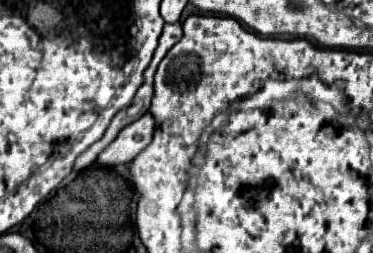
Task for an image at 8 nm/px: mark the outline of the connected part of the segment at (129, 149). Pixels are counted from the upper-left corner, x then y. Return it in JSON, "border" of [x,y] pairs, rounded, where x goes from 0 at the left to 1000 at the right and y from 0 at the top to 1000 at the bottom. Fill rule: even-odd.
{"border":[[[405,447],[378,455],[362,486],[324,510],[314,549],[265,613],[260,644],[303,660],[319,644],[351,644],[405,557],[416,518],[416,462]]]}

